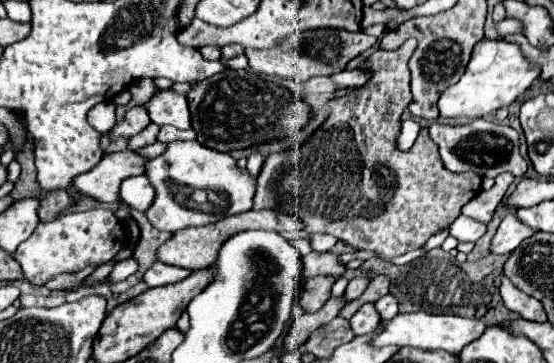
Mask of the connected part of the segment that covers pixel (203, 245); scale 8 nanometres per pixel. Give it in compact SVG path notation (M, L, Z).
M262 209L262 211L246 211L246 213L240 213L240 215L232 215L232 217L224 217L222 221L218 223L212 223L212 225L204 225L204 227L192 227L192 229L182 229L182 231L176 231L166 243L162 243L158 247L158 261L166 263L166 265L176 265L176 267L184 267L184 269L192 269L192 271L198 271L198 269L208 269L214 261L216 261L216 255L218 255L218 249L220 245L240 233L240 231L248 231L248 229L268 229L268 231L278 231L278 233L284 233L284 231L290 231L290 233L298 233L302 231L302 221L294 215L286 215L286 213L274 213L270 209Z

